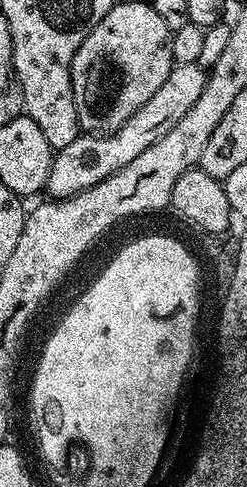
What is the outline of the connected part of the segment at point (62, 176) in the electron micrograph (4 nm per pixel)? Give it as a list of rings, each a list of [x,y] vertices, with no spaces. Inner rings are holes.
[[[200,64],[174,65],[163,87],[159,87],[159,91],[155,91],[155,95],[151,95],[151,99],[147,99],[147,103],[143,103],[143,107],[139,107],[139,111],[135,111],[135,115],[131,115],[131,119],[127,119],[127,123],[123,123],[121,129],[100,135],[85,133],[77,137],[75,143],[56,150],[45,184],[48,196],[53,199],[70,197],[99,183],[107,175],[119,171],[119,167],[127,167],[127,163],[131,163],[135,155],[147,151],[151,143],[155,143],[164,133],[171,131],[171,127],[175,127],[175,123],[179,123],[179,119],[183,119],[183,115],[191,111],[195,99],[203,95],[206,76],[206,70]]]

